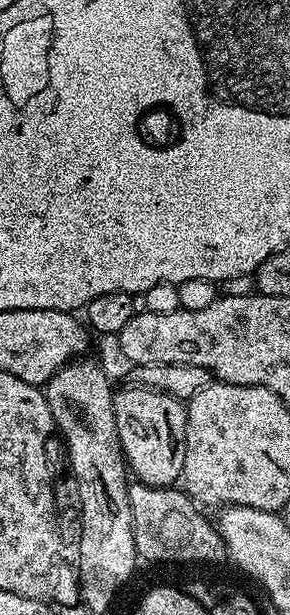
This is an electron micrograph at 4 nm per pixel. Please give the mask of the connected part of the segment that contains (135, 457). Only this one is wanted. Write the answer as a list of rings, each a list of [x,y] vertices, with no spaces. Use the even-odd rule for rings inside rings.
[[[125,387],[114,394],[118,441],[129,472],[144,485],[173,486],[181,478],[186,450],[186,407],[156,389]]]

